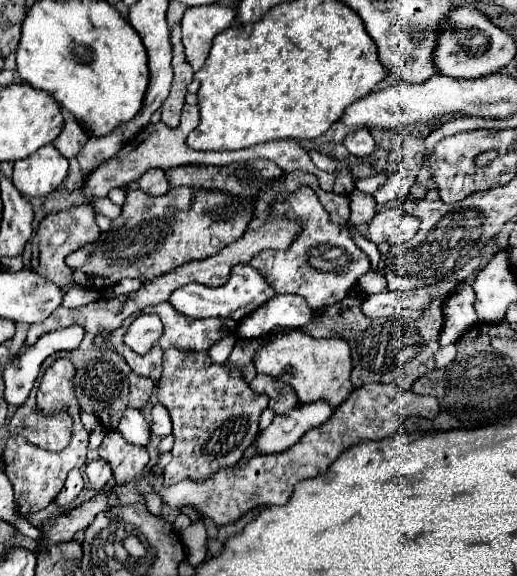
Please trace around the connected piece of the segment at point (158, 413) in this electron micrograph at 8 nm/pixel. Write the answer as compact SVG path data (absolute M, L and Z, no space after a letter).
M158 403L154 405L152 409L152 425L150 425L150 433L152 435L158 435L158 437L164 437L172 431L172 421L170 421L170 415L168 411Z

